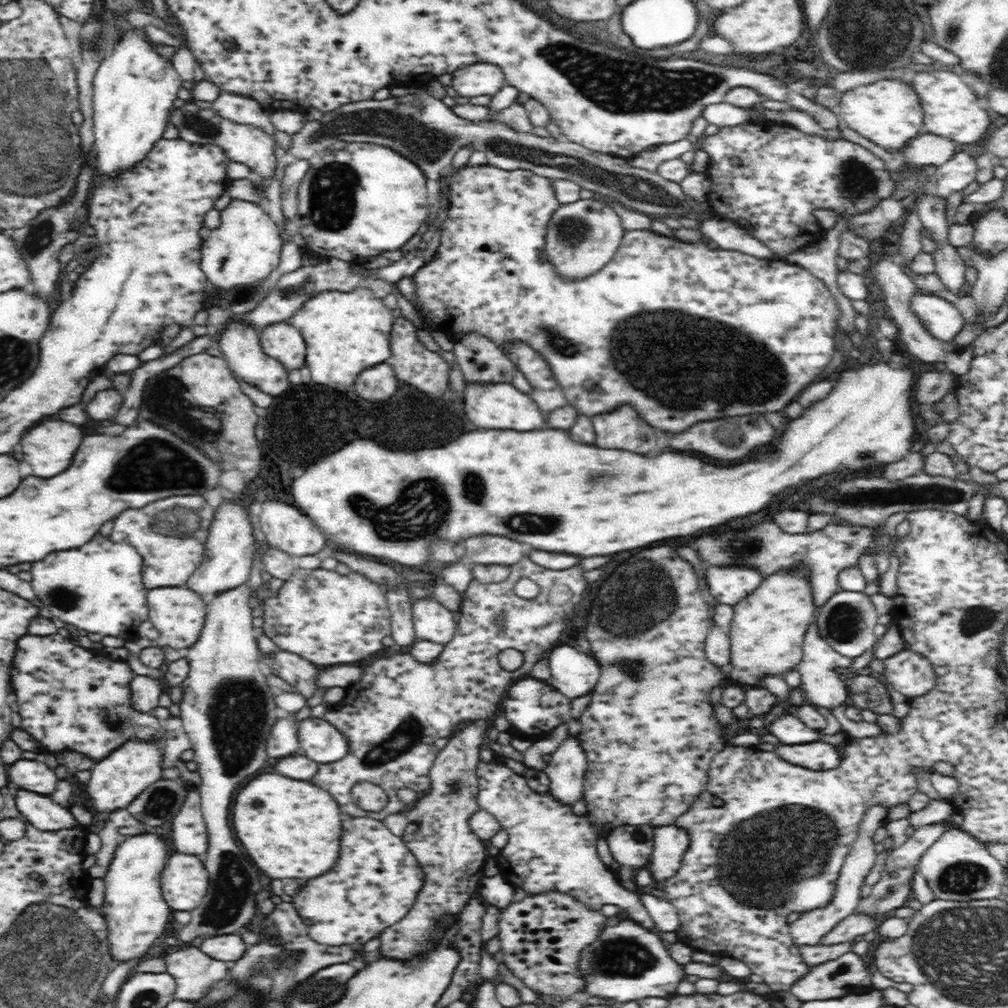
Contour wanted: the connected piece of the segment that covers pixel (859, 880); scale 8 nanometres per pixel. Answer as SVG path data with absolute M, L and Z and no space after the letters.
M879 800L868 804L868 808L864 810L864 814L862 814L862 818L858 822L856 838L841 867L833 901L823 909L802 913L801 917L790 925L790 936L792 945L795 948L800 949L802 946L822 946L826 935L830 934L841 920L848 919L857 910L857 906L861 901L860 891L864 885L864 878L868 876L870 869L874 866L874 862L876 862L877 854L874 849L874 846L876 846L876 843L874 843L874 834L876 834L878 828L882 828L889 821L889 808L890 806L886 806L883 802L879 802Z

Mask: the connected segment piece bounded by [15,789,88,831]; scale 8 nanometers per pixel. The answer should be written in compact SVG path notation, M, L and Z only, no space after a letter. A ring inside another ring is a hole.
M19 789L15 801L18 810L41 831L73 831L78 827L88 831L88 827L80 825L68 808L61 807L51 797Z

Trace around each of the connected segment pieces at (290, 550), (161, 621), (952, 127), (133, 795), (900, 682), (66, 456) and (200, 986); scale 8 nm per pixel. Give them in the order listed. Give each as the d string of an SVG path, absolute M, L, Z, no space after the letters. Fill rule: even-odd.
M266 501L261 505L261 513L258 516L265 539L272 549L280 550L292 557L304 558L305 556L316 556L326 548L326 536L294 505Z
M182 586L148 589L147 610L148 620L159 632L158 644L180 650L180 648L189 649L198 642L209 612L209 606L202 601L198 594Z
M929 71L913 75L913 85L923 102L926 132L947 138L960 145L968 145L987 138L992 124L988 112L980 106L978 97L964 78L952 71Z
M126 744L122 750L110 754L95 765L94 770L91 770L91 778L86 783L86 794L92 802L92 810L108 817L118 811L127 810L131 802L161 780L160 762L159 748L147 744Z
M904 649L900 654L894 655L885 664L885 679L892 689L913 700L926 696L934 690L934 671L926 659L910 653Z
M54 420L54 422L44 422L40 426L36 424L36 428L26 431L19 446L22 458L32 467L32 476L41 480L50 480L70 470L79 449L78 446L81 444L80 426Z
M186 948L164 956L166 972L174 978L175 998L196 1001L214 982L228 979L234 972L233 962L220 962L204 954L200 948Z

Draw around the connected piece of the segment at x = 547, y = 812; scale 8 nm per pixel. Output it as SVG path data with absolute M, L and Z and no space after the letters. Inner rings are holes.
M481 762L477 775L479 808L496 817L508 835L507 843L496 859L500 874L512 886L524 889L527 894L558 890L571 894L592 908L614 904L626 912L624 918L648 931L658 932L637 893L622 887L618 876L601 861L596 846L599 828L592 826L588 813L574 814L572 804L562 802L549 790L535 792L528 787L524 776L514 773L502 762Z

